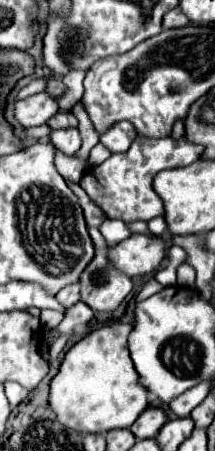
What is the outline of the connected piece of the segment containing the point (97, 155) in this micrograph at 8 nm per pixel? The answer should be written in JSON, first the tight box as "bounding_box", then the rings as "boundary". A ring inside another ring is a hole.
{"bounding_box":[88,142,111,166],"boundary":[[[100,142],[96,144],[91,150],[88,158],[88,164],[90,166],[96,166],[96,164],[102,164],[106,158],[111,156],[111,152],[108,152]]]}

